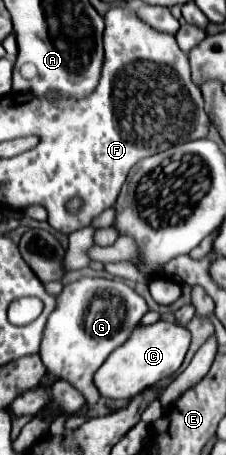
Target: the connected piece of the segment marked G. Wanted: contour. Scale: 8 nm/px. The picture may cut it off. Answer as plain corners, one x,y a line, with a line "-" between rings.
81,278
67,284
57,296
57,306
43,332
39,354
45,368
59,378
69,380
85,396
87,404
97,402
99,390
93,384
93,374
105,358
129,338
147,310
145,300
121,280

